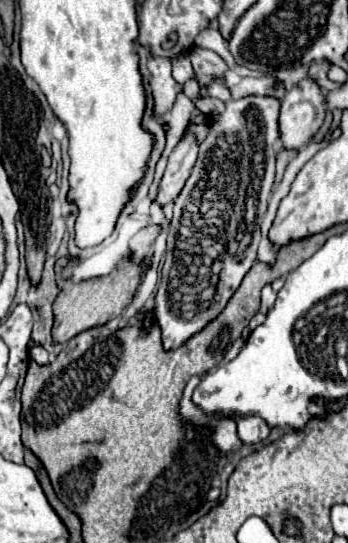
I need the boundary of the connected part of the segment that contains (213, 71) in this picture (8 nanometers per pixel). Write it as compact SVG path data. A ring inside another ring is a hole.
M193 48L191 50L191 64L193 64L195 78L199 80L203 96L207 96L203 86L207 82L213 82L217 76L223 76L227 70L227 64L223 62L223 58L211 50L205 50L205 48Z

